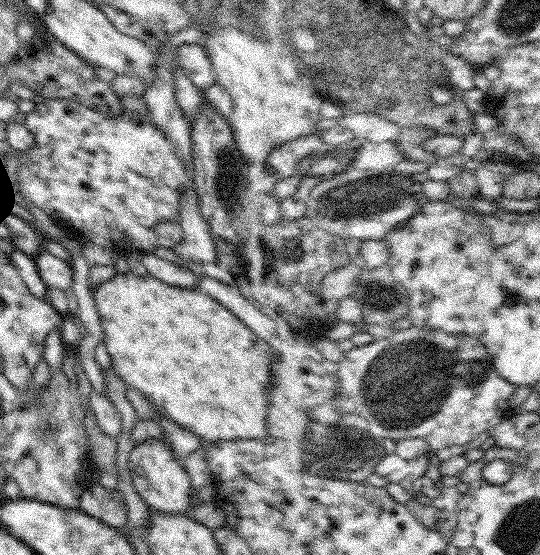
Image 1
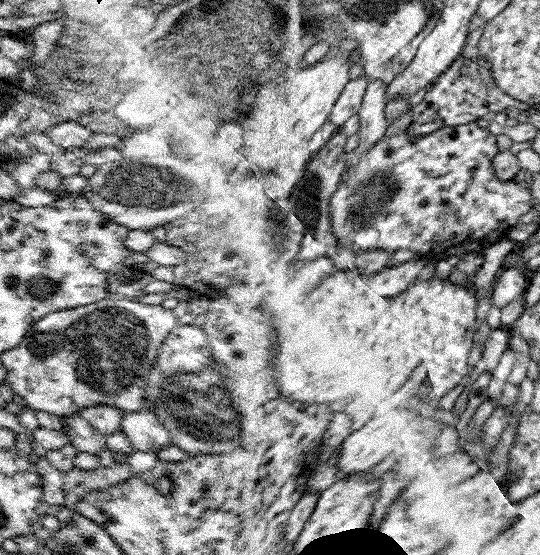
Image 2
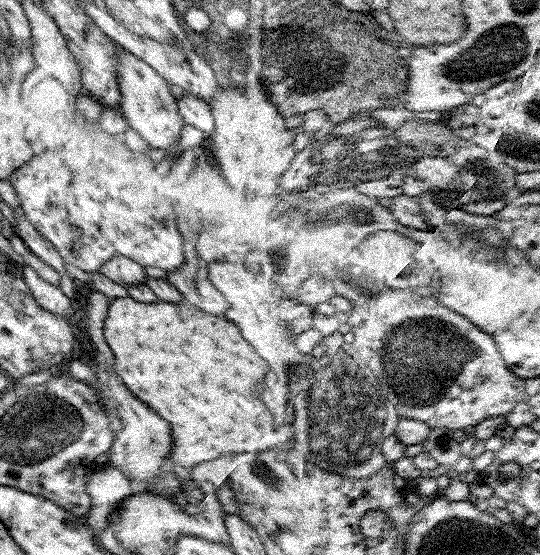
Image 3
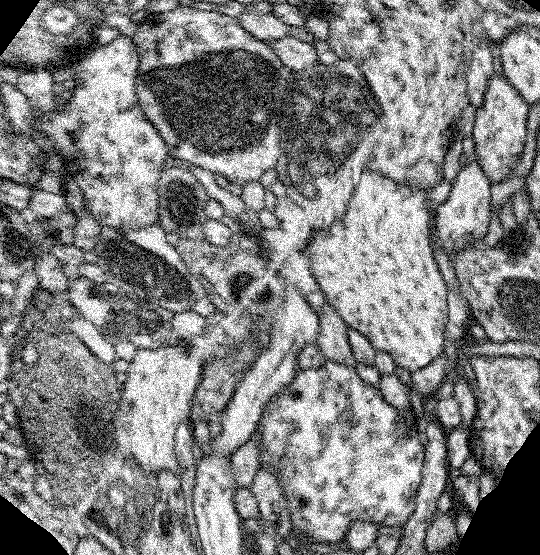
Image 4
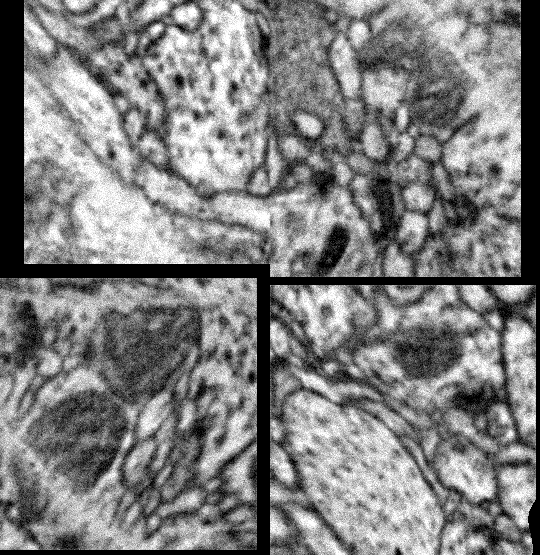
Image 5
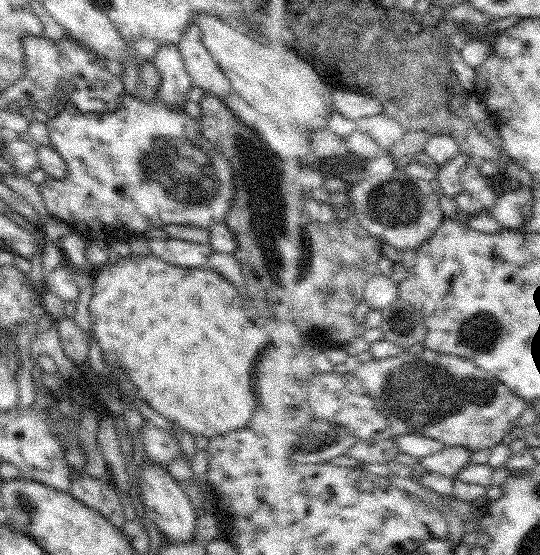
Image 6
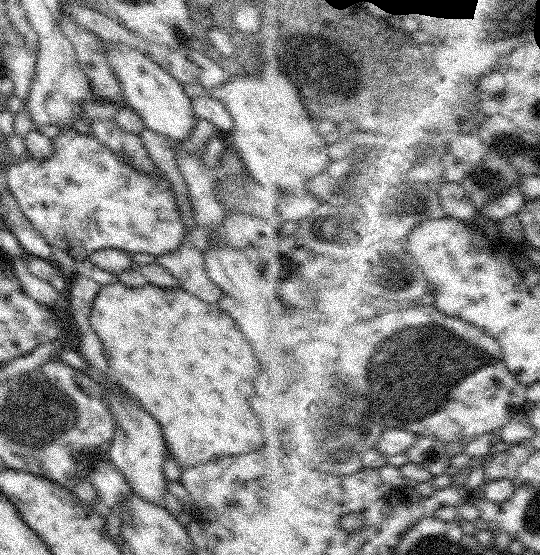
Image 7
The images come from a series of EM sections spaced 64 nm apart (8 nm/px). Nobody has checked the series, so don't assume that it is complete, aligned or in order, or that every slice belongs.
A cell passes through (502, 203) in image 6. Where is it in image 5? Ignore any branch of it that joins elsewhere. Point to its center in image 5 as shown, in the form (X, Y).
(413, 230)

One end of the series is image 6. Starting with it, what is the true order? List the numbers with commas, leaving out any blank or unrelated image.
6, 2, 1, 5, 4, 7, 3

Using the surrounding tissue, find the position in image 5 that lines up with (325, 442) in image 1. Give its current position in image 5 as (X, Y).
(156, 328)

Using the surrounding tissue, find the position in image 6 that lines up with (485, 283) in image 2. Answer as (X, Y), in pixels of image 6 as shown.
(85, 272)

